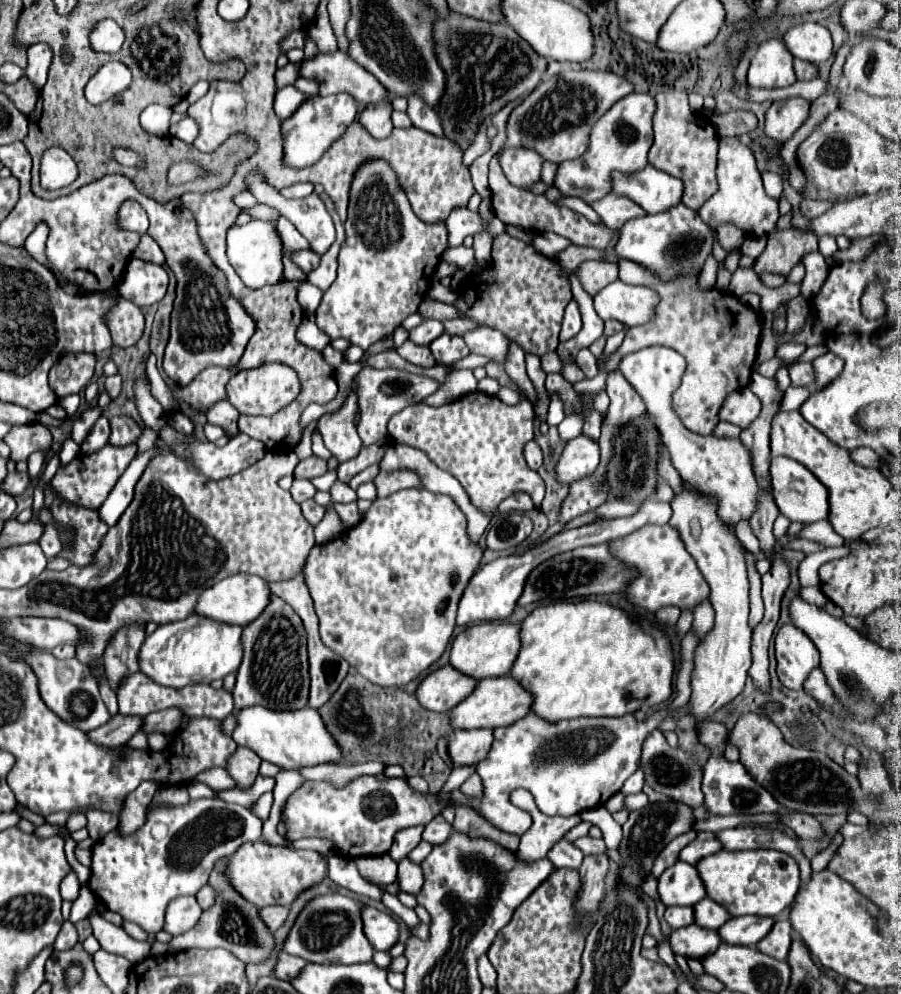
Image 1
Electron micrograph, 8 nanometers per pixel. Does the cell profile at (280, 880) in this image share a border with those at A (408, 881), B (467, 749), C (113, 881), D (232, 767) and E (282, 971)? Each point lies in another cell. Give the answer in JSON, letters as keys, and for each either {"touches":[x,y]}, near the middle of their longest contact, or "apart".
{"A":"apart","B":"apart","C":{"touches":[242,844]},"D":"apart","E":"apart"}

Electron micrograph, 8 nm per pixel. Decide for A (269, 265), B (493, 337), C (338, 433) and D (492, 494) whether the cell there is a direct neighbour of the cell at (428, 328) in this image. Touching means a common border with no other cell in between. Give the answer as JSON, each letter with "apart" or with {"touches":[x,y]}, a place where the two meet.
{"A":"apart","B":"apart","C":"apart","D":"apart"}

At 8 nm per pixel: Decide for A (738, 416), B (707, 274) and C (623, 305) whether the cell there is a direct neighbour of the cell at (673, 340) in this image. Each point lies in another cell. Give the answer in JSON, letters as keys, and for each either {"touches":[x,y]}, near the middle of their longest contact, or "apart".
{"A":{"touches":[726,398]},"B":{"touches":[700,288]},"C":{"touches":[648,287]}}

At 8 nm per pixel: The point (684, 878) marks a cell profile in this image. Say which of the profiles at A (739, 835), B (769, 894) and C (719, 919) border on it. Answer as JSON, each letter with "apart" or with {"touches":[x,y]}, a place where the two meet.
{"A":"apart","B":{"touches":[701,879]},"C":{"touches":[699,901]}}

